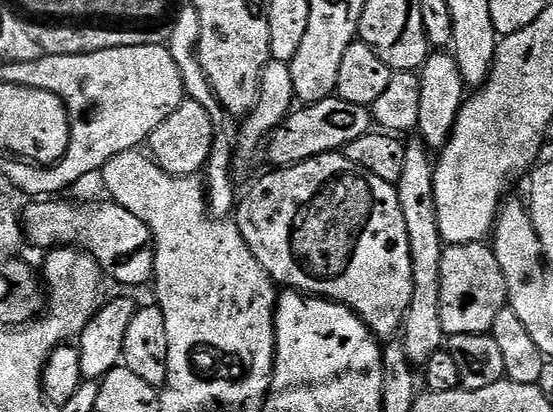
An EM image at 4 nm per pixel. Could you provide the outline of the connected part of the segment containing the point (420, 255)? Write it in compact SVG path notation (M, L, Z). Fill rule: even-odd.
M416 134L411 135L405 145L404 167L396 187L408 231L409 253L412 254L413 290L412 300L402 320L400 343L410 364L425 366L432 354L443 351L444 348L444 333L439 316L440 258L444 241L436 222L434 164L429 149Z

